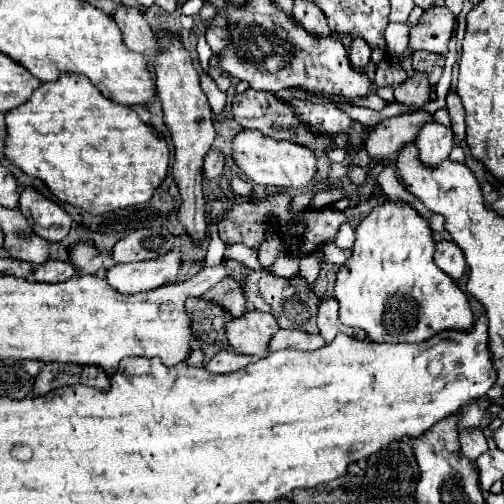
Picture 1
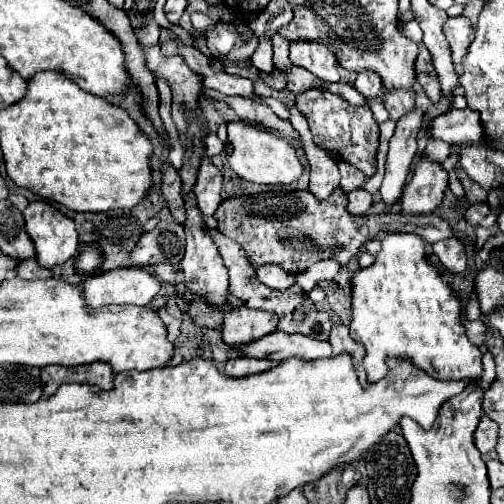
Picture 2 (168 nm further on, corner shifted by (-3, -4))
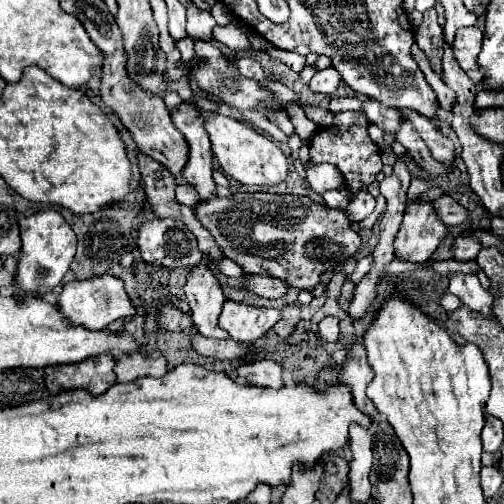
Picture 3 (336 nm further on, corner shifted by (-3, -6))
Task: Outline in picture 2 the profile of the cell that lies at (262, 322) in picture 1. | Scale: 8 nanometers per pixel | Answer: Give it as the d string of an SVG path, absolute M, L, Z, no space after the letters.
M239 306L225 314L221 330L223 330L223 342L229 344L231 348L237 348L275 332L277 318L275 314L265 312L265 310Z

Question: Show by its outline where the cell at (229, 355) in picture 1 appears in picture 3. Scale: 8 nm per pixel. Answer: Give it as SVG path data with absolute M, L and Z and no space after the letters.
M259 360L259 362L249 362L239 366L237 374L241 380L253 386L263 386L263 388L283 388L283 378L281 378L283 368L273 362L273 360Z

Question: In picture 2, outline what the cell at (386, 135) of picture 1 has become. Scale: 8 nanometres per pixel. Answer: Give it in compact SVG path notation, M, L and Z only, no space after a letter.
M451 108L449 112L435 116L425 132L429 138L439 138L449 144L483 142L483 128L479 120L479 112L471 108L465 108L465 110Z

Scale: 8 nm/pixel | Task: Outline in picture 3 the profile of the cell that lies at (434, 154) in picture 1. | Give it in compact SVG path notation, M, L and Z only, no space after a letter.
M417 200L407 208L403 224L395 238L395 258L401 262L427 264L435 248L445 238L447 228L439 222L431 202L419 206Z

